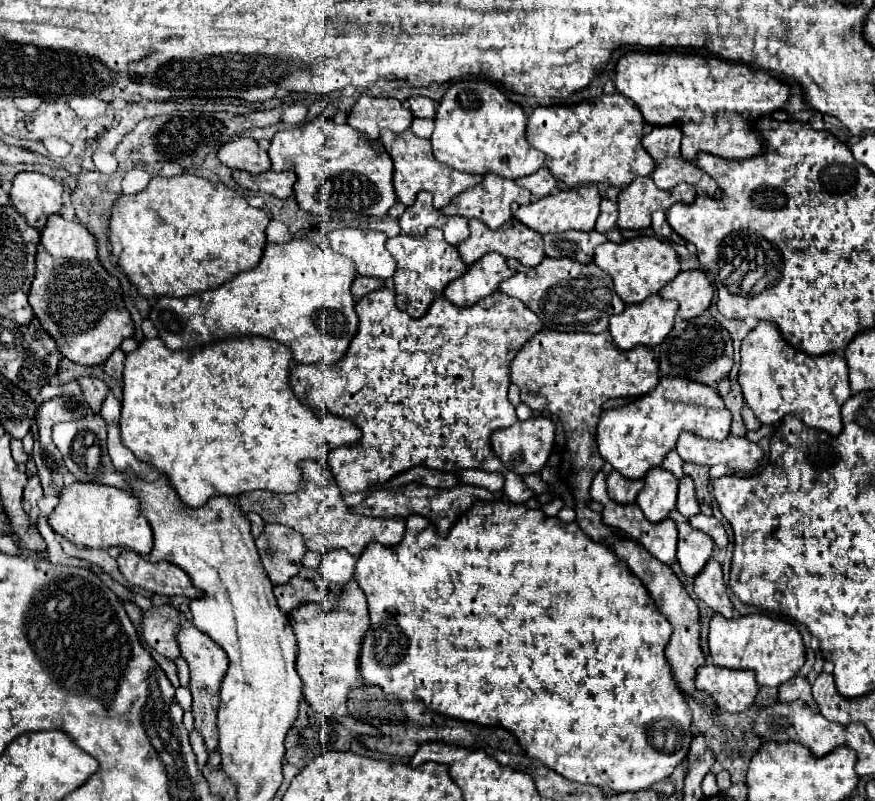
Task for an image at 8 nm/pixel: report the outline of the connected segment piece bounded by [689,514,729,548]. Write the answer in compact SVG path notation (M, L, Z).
M697 514L697 516L691 516L689 518L689 524L705 534L709 534L715 542L717 548L725 548L729 538L727 538L727 532L723 528L723 524L715 518L715 516L705 516L705 514Z

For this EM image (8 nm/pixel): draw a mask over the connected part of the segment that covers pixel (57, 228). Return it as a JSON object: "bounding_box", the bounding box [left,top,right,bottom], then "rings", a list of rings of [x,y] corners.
{"bounding_box":[29,216,133,366],"rings":[[[51,216],[37,246],[37,272],[29,304],[41,326],[55,338],[59,352],[83,366],[103,364],[125,338],[133,338],[133,320],[123,306],[119,280],[97,258],[95,236],[79,222]]]}

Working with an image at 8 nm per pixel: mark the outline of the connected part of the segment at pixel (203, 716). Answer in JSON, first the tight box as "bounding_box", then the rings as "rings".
{"bounding_box":[177,618,227,754],"rings":[[[185,618],[185,624],[181,624],[181,632],[177,634],[177,640],[181,644],[181,656],[187,660],[191,670],[191,684],[189,690],[193,694],[193,718],[195,718],[195,730],[203,736],[203,742],[207,746],[207,752],[213,754],[217,750],[217,708],[219,708],[219,688],[221,680],[227,672],[227,656],[221,648],[217,648],[209,636],[205,636],[201,630],[193,628],[193,624]]]}

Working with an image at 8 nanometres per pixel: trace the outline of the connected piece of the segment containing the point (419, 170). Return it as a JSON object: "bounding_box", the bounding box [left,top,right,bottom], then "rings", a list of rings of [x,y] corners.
{"bounding_box":[381,130,481,208],"rings":[[[411,130],[403,132],[403,134],[393,134],[393,132],[381,132],[381,142],[385,146],[385,150],[391,154],[393,164],[395,164],[395,172],[393,172],[393,186],[395,186],[395,194],[399,198],[399,202],[403,202],[405,206],[411,206],[417,192],[427,190],[433,194],[433,204],[435,208],[443,208],[447,206],[455,196],[459,196],[465,188],[475,186],[477,182],[481,182],[481,176],[473,176],[467,172],[457,172],[453,168],[445,168],[445,164],[437,162],[431,148],[429,148],[429,140],[421,140],[417,138]]]}

